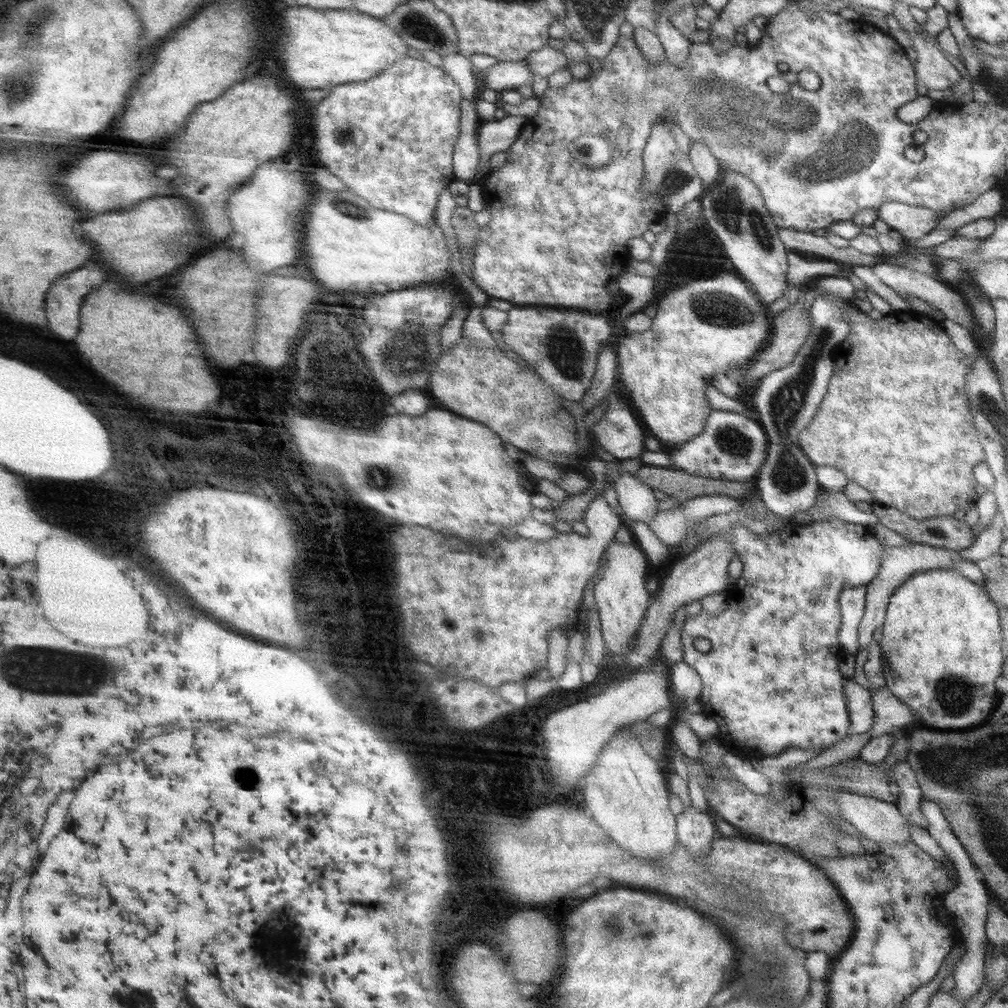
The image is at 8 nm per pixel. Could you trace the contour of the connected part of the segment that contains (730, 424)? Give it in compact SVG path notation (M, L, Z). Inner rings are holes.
M712 410L706 427L696 438L671 449L670 455L676 469L692 476L728 481L750 481L759 474L766 462L768 439L760 423L746 415L722 410Z

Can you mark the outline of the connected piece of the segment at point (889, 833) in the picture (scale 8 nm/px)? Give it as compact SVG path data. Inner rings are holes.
M850 791L835 794L835 803L840 818L878 844L903 844L911 840L909 824L897 804Z

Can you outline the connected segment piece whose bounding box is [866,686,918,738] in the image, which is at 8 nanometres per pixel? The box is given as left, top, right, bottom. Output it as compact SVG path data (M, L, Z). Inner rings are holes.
M887 686L877 688L871 695L871 703L875 710L873 728L866 733L872 737L892 733L896 730L904 731L904 727L916 722L917 714L906 704L894 696Z

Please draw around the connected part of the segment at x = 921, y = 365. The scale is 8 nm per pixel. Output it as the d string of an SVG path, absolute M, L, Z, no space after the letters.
M847 303L847 311L850 315L850 326L852 326L852 346L848 350L848 364L844 366L844 374L833 374L827 386L826 396L822 401L818 412L813 420L800 431L798 444L802 447L807 458L815 466L832 466L846 474L849 481L855 482L870 491L873 499L880 505L886 505L904 512L916 520L926 520L935 516L952 516L959 508L968 510L976 506L979 496L976 496L974 487L978 484L974 478L974 466L984 461L984 450L976 428L974 418L970 412L970 402L966 392L966 381L969 372L973 369L974 358L964 356L953 343L953 340L946 334L941 321L929 315L915 314L910 311L894 311L886 313L881 319L874 320L868 317L866 312L858 310L855 306Z

